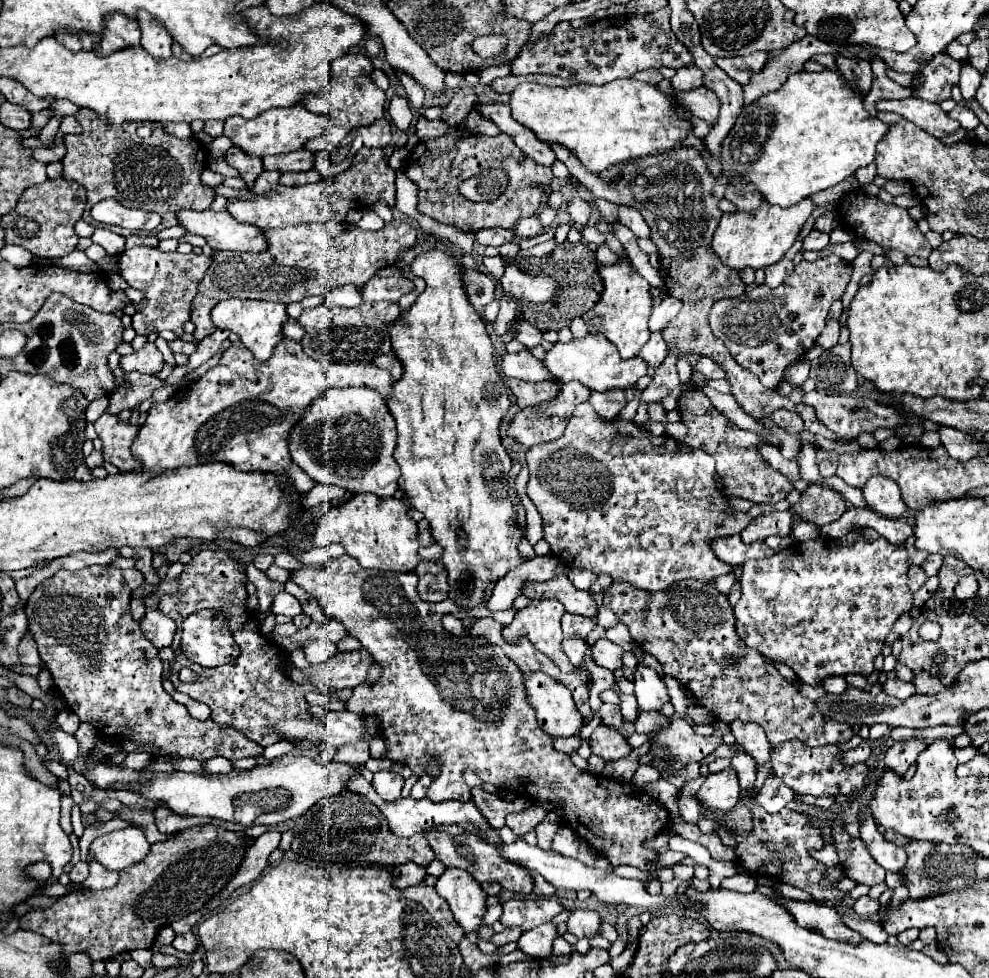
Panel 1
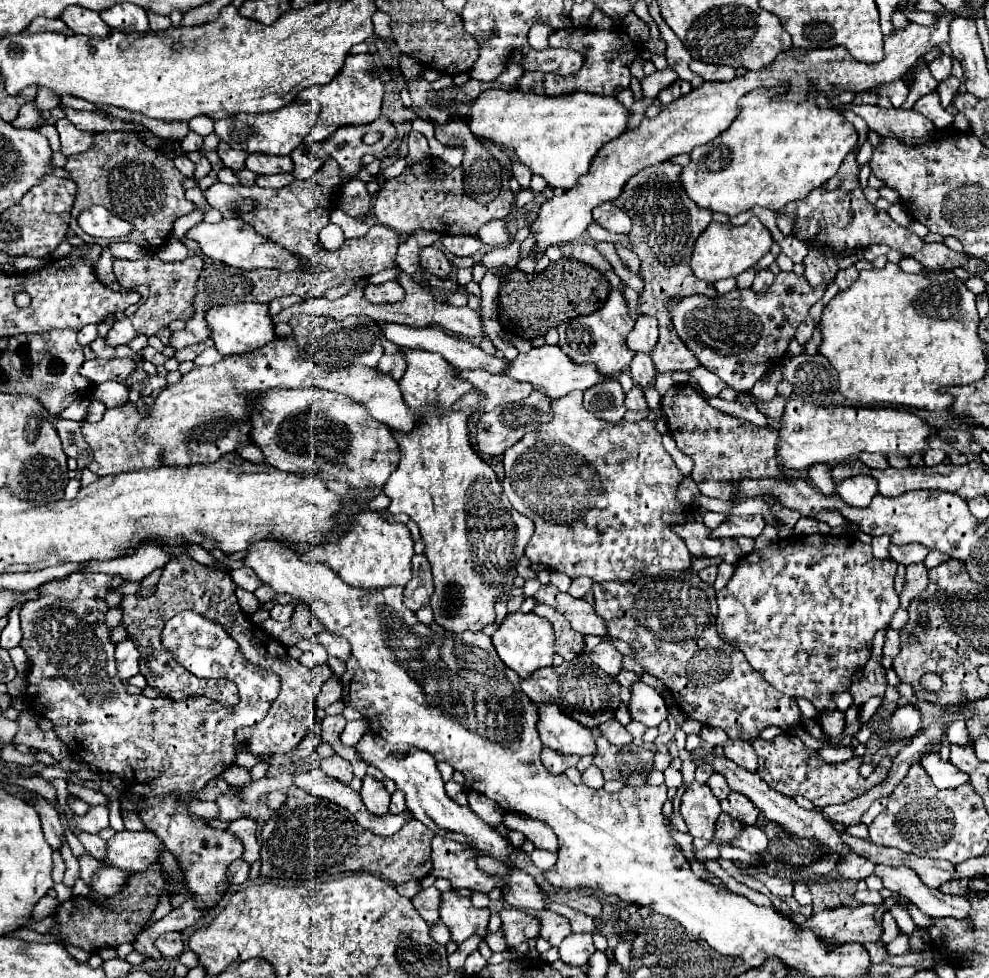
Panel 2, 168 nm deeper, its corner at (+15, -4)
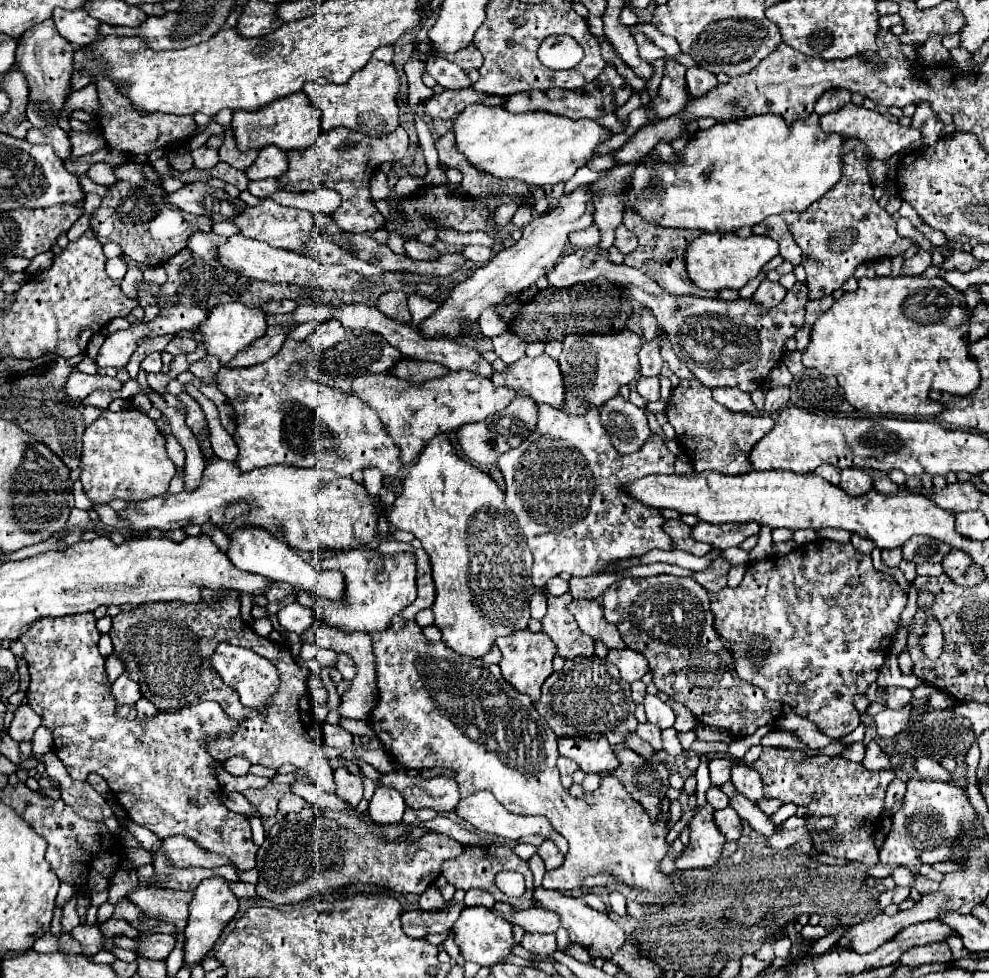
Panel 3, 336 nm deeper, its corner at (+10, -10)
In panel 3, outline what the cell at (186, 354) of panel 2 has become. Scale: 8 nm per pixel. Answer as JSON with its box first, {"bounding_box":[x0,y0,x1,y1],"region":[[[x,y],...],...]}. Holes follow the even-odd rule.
{"bounding_box":[190,355,220,381],"region":[[[212,355],[200,359],[198,363],[192,363],[192,367],[190,367],[190,371],[192,371],[196,377],[208,379],[208,381],[214,377],[214,373],[216,373],[218,369],[220,369],[220,361],[218,361],[216,357],[212,357]]]}

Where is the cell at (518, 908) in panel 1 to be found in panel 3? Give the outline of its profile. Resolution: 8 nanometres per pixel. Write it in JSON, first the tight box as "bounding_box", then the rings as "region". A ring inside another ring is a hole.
{"bounding_box":[520,933,556,957],"region":[[[524,933],[520,945],[526,951],[530,951],[532,955],[546,957],[550,951],[556,949],[556,935],[532,935],[532,933]]]}

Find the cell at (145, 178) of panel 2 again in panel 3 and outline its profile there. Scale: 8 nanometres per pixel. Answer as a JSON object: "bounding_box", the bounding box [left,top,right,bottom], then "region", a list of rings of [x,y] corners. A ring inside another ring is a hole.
{"bounding_box":[90,163,212,267],"region":[[[124,163],[116,165],[112,171],[118,181],[108,187],[108,193],[102,197],[100,207],[90,215],[90,227],[94,233],[98,233],[100,225],[108,221],[112,225],[112,231],[100,241],[118,243],[128,259],[146,267],[164,265],[170,257],[186,247],[194,231],[212,231],[212,219],[208,215],[192,215],[166,201],[168,193],[162,189],[160,175],[150,163]]]}

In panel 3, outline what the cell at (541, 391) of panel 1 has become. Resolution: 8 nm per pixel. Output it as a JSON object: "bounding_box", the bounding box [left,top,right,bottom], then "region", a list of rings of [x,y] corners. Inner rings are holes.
{"bounding_box":[302,365,518,465],"region":[[[310,365],[302,367],[302,375],[308,375],[310,379],[334,387],[342,393],[358,395],[362,401],[374,407],[378,415],[382,415],[382,423],[386,423],[390,437],[398,443],[404,465],[412,463],[418,457],[420,449],[434,435],[450,433],[452,429],[458,429],[466,423],[482,421],[488,415],[494,415],[504,407],[508,407],[510,401],[518,395],[510,387],[494,387],[490,379],[474,375],[472,371],[450,371],[446,377],[430,379],[420,385],[398,379],[392,373],[366,373],[348,379],[338,379],[338,377],[334,379],[332,375],[316,373],[316,369]]]}

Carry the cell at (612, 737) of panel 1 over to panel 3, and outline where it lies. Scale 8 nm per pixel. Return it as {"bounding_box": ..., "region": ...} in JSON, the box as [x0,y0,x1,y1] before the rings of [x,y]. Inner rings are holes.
{"bounding_box":[610,745,668,819],"region":[[[618,745],[614,749],[620,765],[610,773],[626,787],[626,791],[650,813],[652,819],[658,817],[658,803],[666,795],[668,789],[668,769],[654,755],[644,759],[636,755],[632,749]]]}

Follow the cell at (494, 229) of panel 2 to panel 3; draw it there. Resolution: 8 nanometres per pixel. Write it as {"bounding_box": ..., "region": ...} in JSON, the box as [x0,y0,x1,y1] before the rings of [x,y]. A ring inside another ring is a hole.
{"bounding_box":[462,245,492,263],"region":[[[468,245],[462,249],[462,255],[474,263],[486,263],[492,255],[492,249],[490,247],[480,247],[480,245]]]}

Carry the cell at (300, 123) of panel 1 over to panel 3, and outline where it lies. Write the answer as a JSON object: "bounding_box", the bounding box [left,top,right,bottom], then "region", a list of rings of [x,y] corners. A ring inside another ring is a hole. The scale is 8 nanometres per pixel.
{"bounding_box":[232,91,320,151],"region":[[[302,91],[288,95],[286,99],[274,101],[270,107],[262,107],[262,111],[234,111],[232,115],[232,131],[238,145],[238,151],[264,149],[268,145],[276,145],[282,151],[302,151],[314,145],[320,135],[320,115],[318,109],[306,99]]]}

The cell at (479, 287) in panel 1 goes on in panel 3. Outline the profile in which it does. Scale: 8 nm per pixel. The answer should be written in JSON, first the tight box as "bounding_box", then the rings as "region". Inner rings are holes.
{"bounding_box":[404,239,440,261],"region":[[[408,239],[408,241],[404,243],[404,247],[406,247],[406,253],[408,253],[412,259],[416,259],[416,261],[436,261],[436,259],[440,257],[440,253],[438,253],[434,247],[422,245],[422,243],[418,243],[416,239]]]}

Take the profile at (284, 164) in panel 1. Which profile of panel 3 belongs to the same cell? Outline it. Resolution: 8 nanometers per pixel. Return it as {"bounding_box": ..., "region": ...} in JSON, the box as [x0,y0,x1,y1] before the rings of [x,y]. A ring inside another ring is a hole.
{"bounding_box":[246,147,288,179],"region":[[[264,147],[258,151],[258,159],[252,163],[250,169],[246,169],[248,179],[268,179],[268,177],[282,177],[288,171],[288,157],[286,151],[278,147]]]}

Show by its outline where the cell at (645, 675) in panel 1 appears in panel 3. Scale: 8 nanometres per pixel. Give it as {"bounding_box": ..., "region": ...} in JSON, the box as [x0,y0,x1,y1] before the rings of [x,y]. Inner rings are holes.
{"bounding_box":[644,693,674,729],"region":[[[646,693],[644,707],[646,707],[648,721],[654,723],[654,725],[658,725],[660,729],[666,729],[666,727],[674,725],[674,713],[672,713],[672,709],[664,701],[660,701],[656,695]]]}

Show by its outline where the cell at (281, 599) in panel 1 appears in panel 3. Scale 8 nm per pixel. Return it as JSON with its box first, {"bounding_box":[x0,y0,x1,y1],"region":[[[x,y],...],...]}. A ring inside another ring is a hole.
{"bounding_box":[278,601,314,635],"region":[[[294,601],[292,605],[278,611],[278,621],[284,629],[300,635],[304,629],[308,629],[314,623],[314,617],[312,617],[312,611],[308,607],[302,607],[300,603]]]}

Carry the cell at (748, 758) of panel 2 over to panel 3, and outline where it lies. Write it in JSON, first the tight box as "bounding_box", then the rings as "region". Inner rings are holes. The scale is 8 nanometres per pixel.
{"bounding_box":[732,765,764,801],"region":[[[734,765],[732,767],[732,783],[750,801],[756,801],[756,799],[764,797],[762,779],[760,779],[758,771],[752,769],[752,767],[748,767],[748,765]]]}

